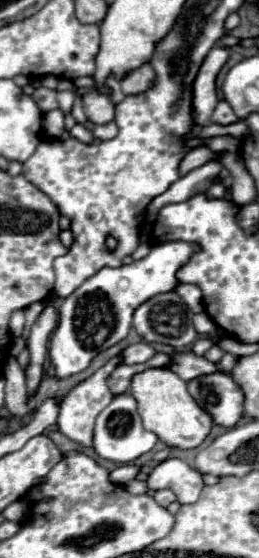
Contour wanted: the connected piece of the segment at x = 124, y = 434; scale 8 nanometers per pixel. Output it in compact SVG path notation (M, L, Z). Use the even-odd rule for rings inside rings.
M132 395L114 397L112 403L106 409L102 409L96 417L92 449L102 459L126 465L126 463L132 463L134 459L138 459L140 455L148 453L156 443L158 443L158 437L154 437L154 433L150 433L142 427L142 419L136 409L136 399Z

